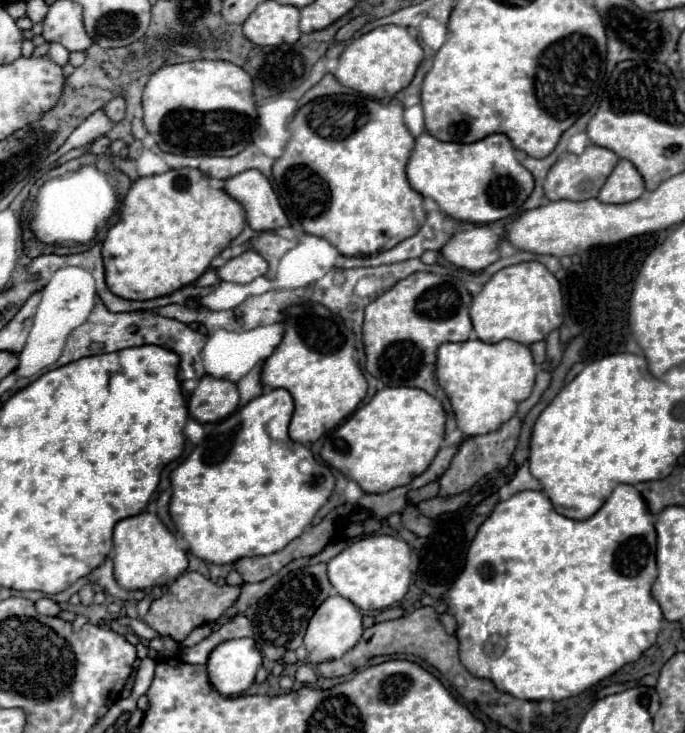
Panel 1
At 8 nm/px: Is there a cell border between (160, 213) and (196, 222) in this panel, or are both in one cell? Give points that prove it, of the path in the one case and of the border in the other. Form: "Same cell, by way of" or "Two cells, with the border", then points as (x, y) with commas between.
Same cell, by way of (189, 220)

